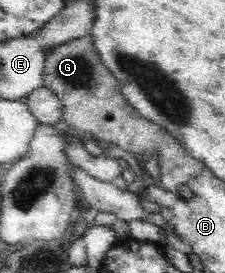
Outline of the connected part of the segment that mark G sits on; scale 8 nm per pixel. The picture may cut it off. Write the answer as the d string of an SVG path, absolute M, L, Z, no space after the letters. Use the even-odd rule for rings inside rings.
M91 34L72 39L46 55L43 85L62 101L62 120L72 131L104 140L106 143L114 142L122 150L132 152L136 158L143 156L148 160L158 154L160 187L164 190L178 195L178 188L187 184L190 178L194 178L205 167L204 163L192 158L185 151L175 136L164 131L153 120L142 116L128 103L120 91L120 81L102 63Z

